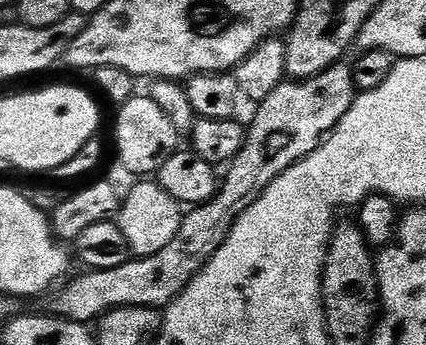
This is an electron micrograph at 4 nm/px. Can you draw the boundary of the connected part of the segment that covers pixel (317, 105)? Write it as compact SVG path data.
M345 61L310 79L281 83L271 97L256 104L257 112L253 124L248 124L245 143L228 164L229 172L224 172L217 194L208 203L194 206L190 210L193 212L182 218L181 231L167 249L159 249L154 255L130 257L123 265L115 265L115 269L85 269L82 275L74 274L52 292L48 310L61 319L89 325L120 307L168 307L225 244L240 215L263 197L271 181L321 146L325 136L351 109L354 98L353 69Z

